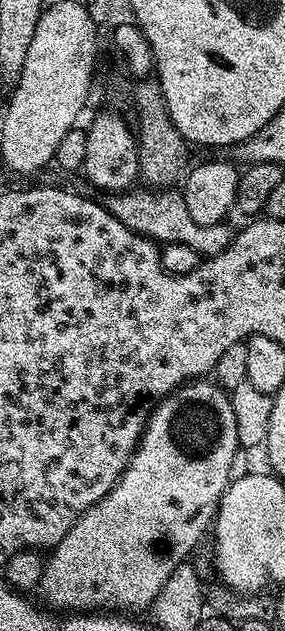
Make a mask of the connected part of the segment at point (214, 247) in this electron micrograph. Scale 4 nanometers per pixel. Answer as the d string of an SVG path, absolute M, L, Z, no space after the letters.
M139 190L111 193L105 199L105 206L113 213L113 217L117 217L117 221L121 221L121 225L133 229L136 235L154 239L159 245L164 243L189 245L189 249L197 249L197 253L201 257L220 255L231 244L233 230L231 231L230 222L224 221L217 225L197 225L197 221L193 221L193 217L189 217L189 209L185 206L182 190Z

